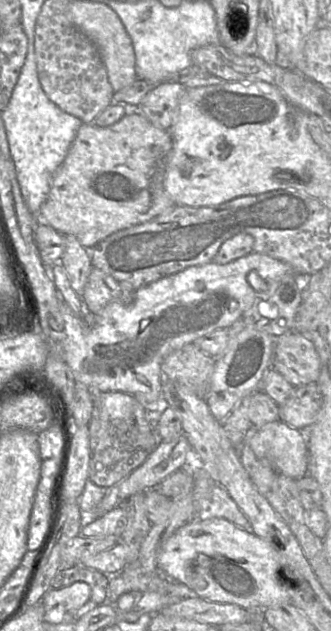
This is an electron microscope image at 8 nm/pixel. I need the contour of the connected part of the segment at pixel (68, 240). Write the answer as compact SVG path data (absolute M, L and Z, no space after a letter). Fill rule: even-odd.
M74 235L64 236L65 249L61 257L61 265L69 278L72 288L81 297L93 268L90 250L83 247Z

